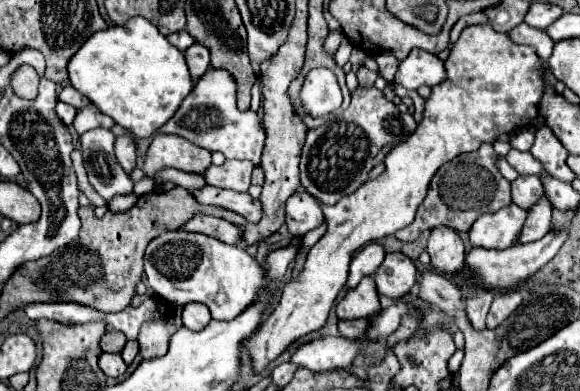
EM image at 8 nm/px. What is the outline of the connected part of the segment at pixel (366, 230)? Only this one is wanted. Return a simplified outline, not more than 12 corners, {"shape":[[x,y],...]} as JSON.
{"shape":[[466,26],[414,134],[334,206],[278,308],[256,374],[324,326],[354,250],[412,224],[458,154],[524,128],[544,62]]}

